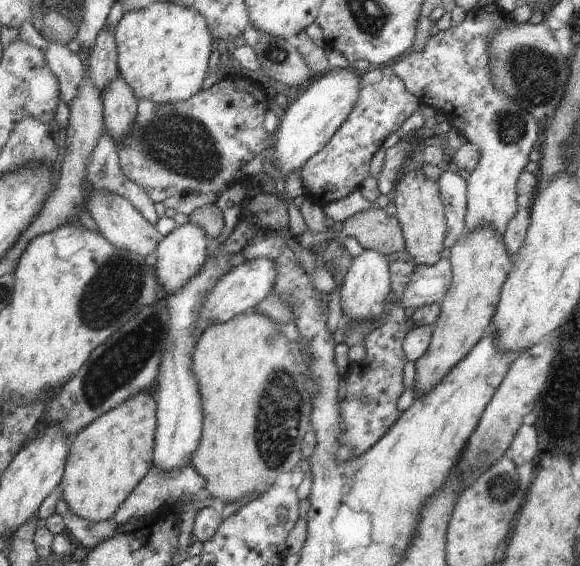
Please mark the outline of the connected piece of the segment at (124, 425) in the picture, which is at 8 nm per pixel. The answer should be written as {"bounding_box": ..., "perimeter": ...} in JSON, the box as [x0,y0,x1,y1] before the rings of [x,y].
{"bounding_box":[58,391,156,523],"perimeter":[[[139,391],[74,435],[58,485],[73,515],[91,523],[113,520],[119,507],[152,467],[156,408],[153,392]]]}

